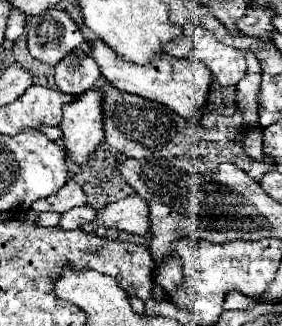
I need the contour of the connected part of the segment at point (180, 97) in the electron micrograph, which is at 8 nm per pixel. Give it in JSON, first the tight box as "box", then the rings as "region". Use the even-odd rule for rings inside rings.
{"box":[86,38,212,120],"region":[[[94,38],[90,42],[90,50],[86,54],[92,60],[96,60],[100,74],[118,90],[138,94],[138,96],[154,100],[154,102],[162,102],[164,106],[172,108],[174,112],[178,112],[180,116],[186,116],[190,120],[196,120],[198,116],[202,116],[206,112],[206,98],[208,98],[208,88],[212,82],[212,76],[210,76],[210,70],[196,60],[174,58],[174,56],[162,52],[162,54],[154,56],[152,62],[140,66],[140,64],[132,64],[132,62],[124,60],[122,56],[118,56],[100,38]]]}

